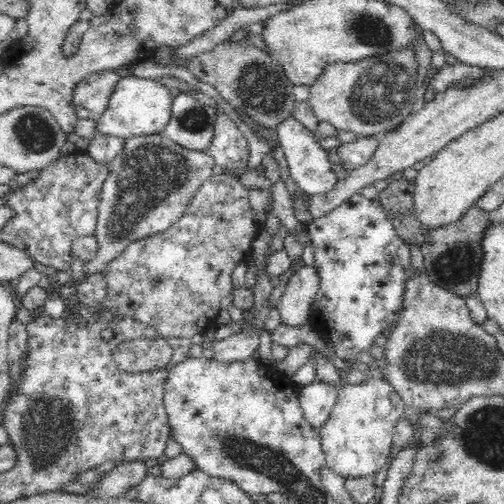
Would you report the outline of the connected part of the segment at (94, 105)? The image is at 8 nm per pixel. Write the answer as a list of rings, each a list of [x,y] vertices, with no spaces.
[[[110,69],[86,76],[76,88],[73,98],[80,119],[92,119],[98,122],[105,116],[118,82],[122,81],[118,70]]]

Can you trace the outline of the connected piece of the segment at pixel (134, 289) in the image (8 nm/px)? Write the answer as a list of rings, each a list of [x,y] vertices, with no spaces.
[[[214,173],[198,190],[192,204],[188,206],[186,218],[180,220],[178,226],[170,228],[164,234],[133,242],[122,256],[109,264],[104,272],[109,280],[109,300],[105,303],[105,308],[141,320],[167,340],[191,339],[194,334],[204,334],[212,328],[221,310],[222,298],[230,296],[233,288],[233,268],[250,258],[254,239],[261,230],[252,214],[249,192],[238,179]]]

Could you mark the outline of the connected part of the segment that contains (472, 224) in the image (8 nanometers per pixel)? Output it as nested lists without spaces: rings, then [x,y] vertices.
[[[474,206],[463,213],[458,220],[432,229],[421,244],[425,273],[429,279],[434,284],[465,298],[476,295],[485,255],[482,240],[492,224],[488,211]]]

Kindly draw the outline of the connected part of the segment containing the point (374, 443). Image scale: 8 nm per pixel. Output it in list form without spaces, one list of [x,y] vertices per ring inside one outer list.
[[[370,377],[360,384],[347,383],[337,389],[337,399],[328,422],[321,431],[327,467],[345,479],[374,476],[392,456],[393,436],[403,417],[404,399],[394,385]]]

